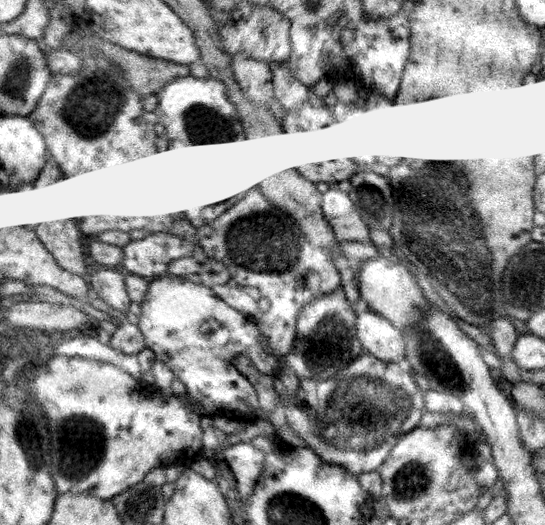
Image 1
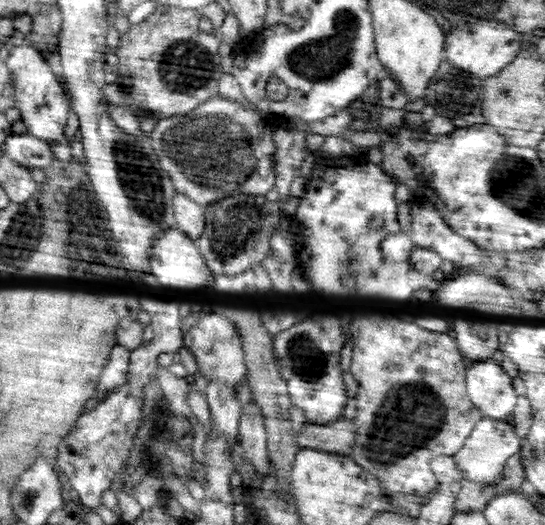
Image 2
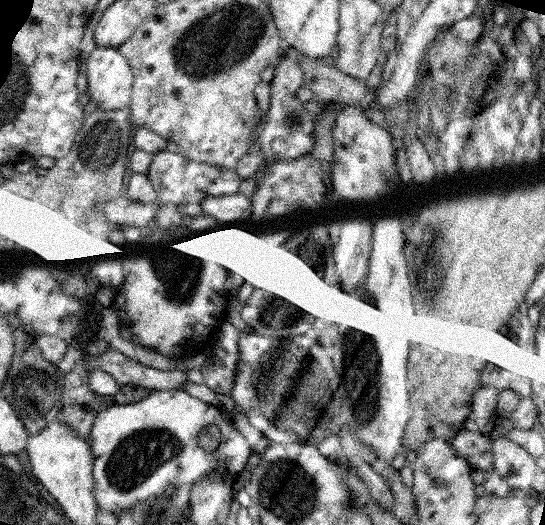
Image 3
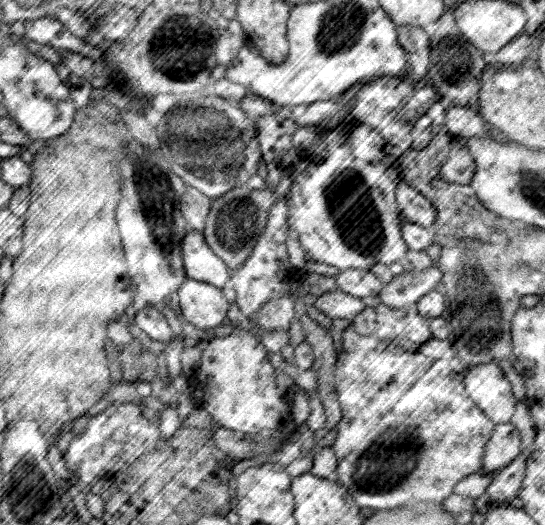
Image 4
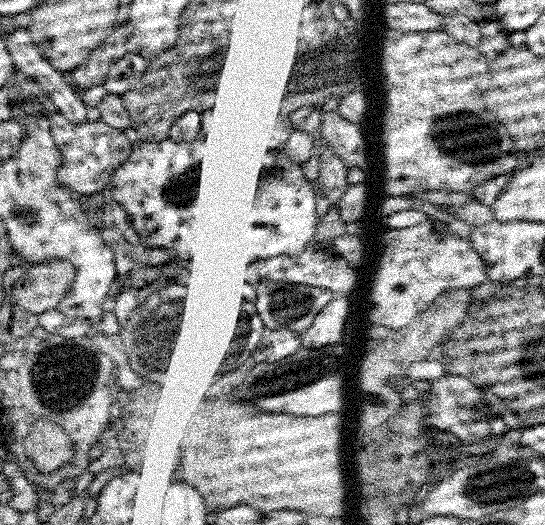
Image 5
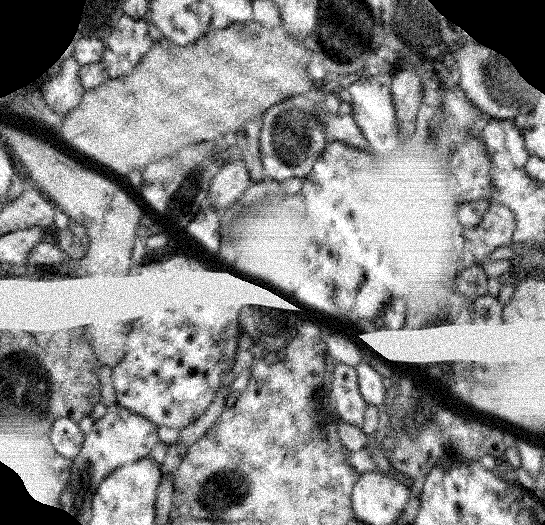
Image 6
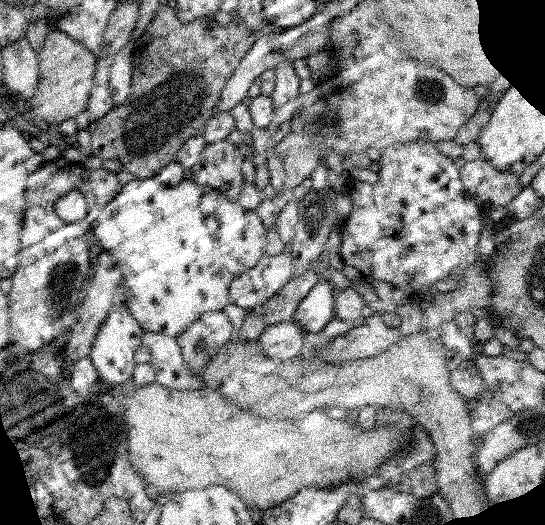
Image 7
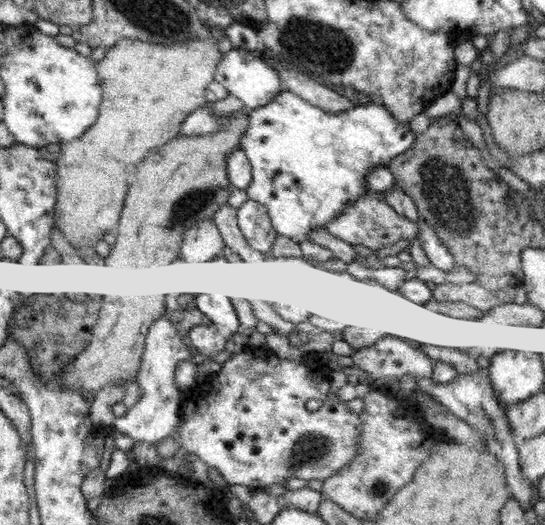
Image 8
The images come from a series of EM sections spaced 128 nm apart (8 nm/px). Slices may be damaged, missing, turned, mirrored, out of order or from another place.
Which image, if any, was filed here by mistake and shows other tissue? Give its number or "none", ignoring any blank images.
none

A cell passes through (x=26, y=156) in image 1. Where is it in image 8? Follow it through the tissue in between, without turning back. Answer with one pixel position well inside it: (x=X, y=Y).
(x=517, y=374)

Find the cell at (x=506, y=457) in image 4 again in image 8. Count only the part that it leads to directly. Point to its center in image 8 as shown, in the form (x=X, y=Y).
(x=527, y=420)

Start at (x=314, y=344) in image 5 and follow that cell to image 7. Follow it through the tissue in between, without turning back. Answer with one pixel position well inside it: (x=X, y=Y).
(x=313, y=314)

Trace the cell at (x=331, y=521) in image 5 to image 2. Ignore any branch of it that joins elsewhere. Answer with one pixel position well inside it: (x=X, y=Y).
(x=11, y=235)

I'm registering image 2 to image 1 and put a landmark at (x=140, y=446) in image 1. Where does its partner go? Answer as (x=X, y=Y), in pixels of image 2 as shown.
(x=444, y=154)

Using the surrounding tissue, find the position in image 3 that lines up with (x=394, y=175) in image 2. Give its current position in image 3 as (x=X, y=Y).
(x=115, y=317)

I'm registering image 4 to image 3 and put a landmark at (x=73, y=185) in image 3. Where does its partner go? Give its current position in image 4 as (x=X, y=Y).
(x=496, y=285)

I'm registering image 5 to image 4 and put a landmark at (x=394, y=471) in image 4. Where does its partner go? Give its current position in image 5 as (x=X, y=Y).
(x=472, y=126)

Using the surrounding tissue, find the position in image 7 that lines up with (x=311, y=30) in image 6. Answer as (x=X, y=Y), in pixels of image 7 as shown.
(x=125, y=445)

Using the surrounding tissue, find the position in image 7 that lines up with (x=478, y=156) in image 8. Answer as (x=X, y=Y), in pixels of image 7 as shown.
(x=115, y=103)

